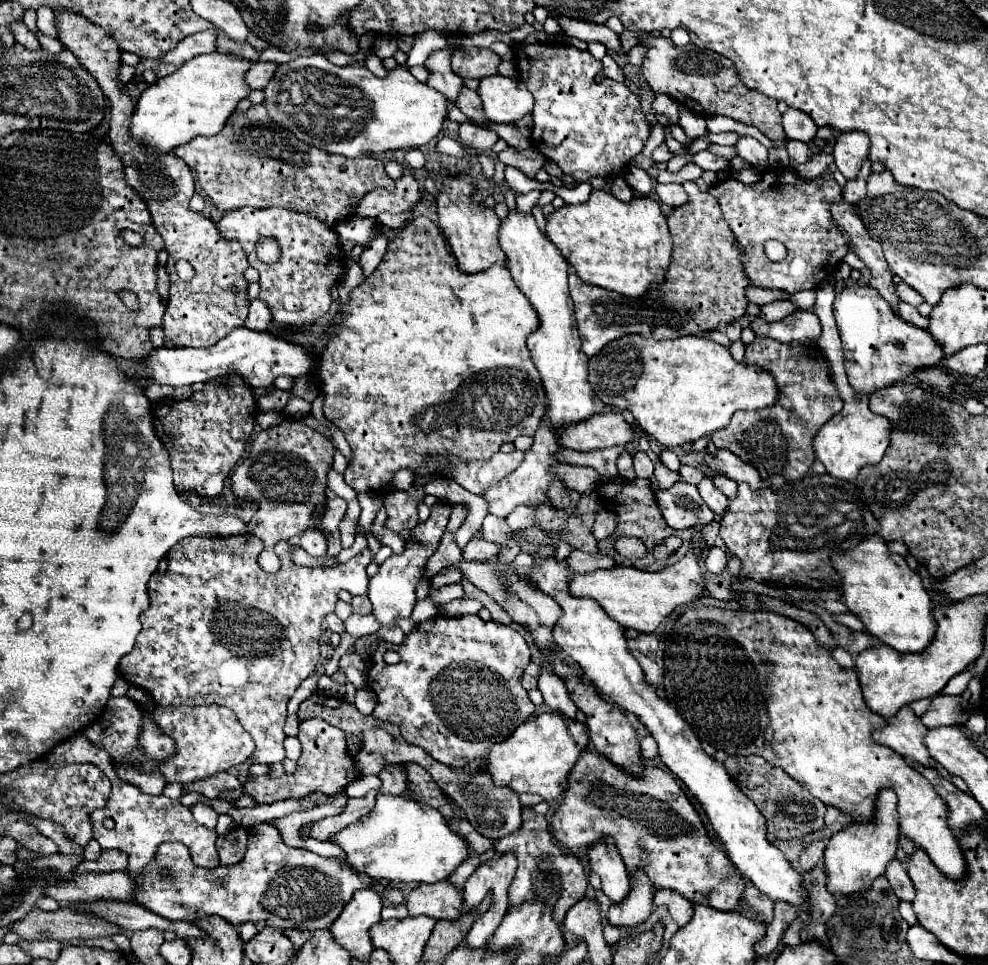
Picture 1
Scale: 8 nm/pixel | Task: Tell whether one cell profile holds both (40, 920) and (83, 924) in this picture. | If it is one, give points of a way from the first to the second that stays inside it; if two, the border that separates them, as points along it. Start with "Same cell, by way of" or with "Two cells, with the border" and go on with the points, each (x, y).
Same cell, by way of (60, 930)

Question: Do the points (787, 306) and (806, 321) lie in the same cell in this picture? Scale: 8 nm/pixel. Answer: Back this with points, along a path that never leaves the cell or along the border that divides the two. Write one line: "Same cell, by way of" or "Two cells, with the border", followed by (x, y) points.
Two cells, with the border (761, 315), (764, 316), (764, 318), (768, 322), (773, 322), (776, 320), (784, 319), (785, 317), (792, 315), (794, 312), (797, 312), (798, 310)

